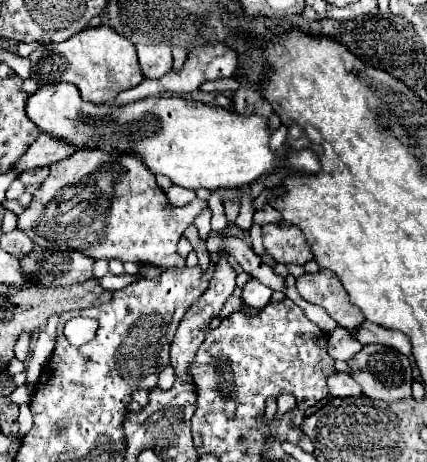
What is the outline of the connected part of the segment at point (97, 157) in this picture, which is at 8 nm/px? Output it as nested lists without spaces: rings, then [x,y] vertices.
[[[78,150],[72,156],[50,166],[50,176],[34,192],[30,206],[18,216],[18,228],[40,248],[56,252],[78,250],[96,260],[118,258],[122,262],[148,262],[154,266],[186,266],[176,254],[176,244],[194,218],[208,208],[206,200],[192,200],[186,206],[172,206],[160,190],[152,172],[130,154],[108,154],[102,150]]]

